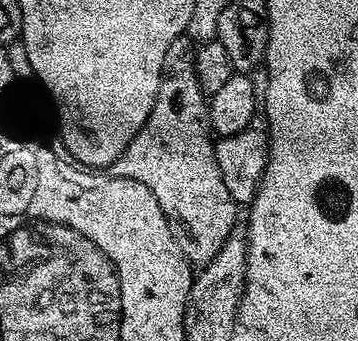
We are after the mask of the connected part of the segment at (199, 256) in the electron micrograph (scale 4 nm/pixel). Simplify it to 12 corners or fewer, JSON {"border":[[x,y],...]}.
{"border":[[168,46],[142,129],[110,176],[152,190],[191,265],[235,231],[196,78]]}

